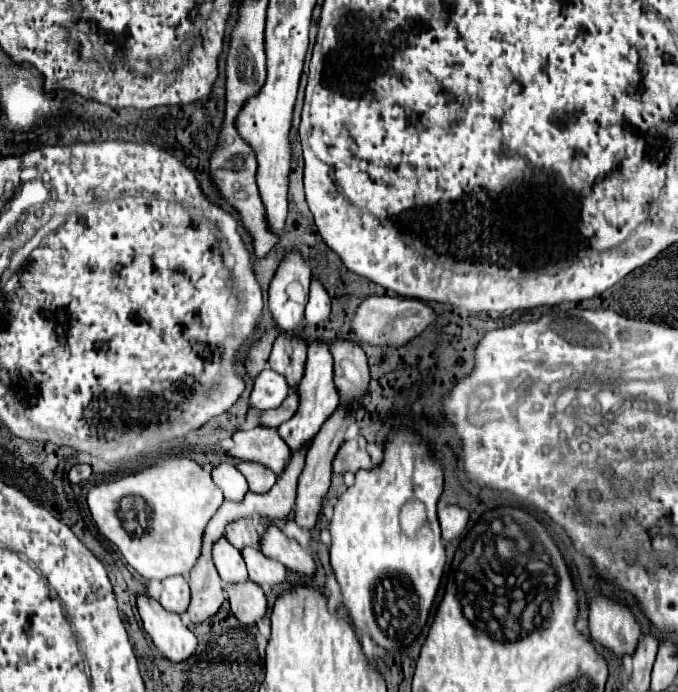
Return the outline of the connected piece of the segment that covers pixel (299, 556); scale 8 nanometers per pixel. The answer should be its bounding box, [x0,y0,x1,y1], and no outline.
[261,526,315,580]

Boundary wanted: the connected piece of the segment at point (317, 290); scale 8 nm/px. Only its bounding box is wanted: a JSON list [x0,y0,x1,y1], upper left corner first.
[305,280,331,326]

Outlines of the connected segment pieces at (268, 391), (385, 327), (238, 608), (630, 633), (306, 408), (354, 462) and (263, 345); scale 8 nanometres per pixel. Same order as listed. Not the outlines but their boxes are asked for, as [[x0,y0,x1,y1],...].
[[249,368,289,414],[351,296,433,348],[227,582,267,626],[589,598,639,656],[277,342,339,452],[333,434,375,476],[247,330,279,378]]

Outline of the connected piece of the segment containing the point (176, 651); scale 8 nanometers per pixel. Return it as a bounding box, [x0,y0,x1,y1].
[137,596,197,664]

